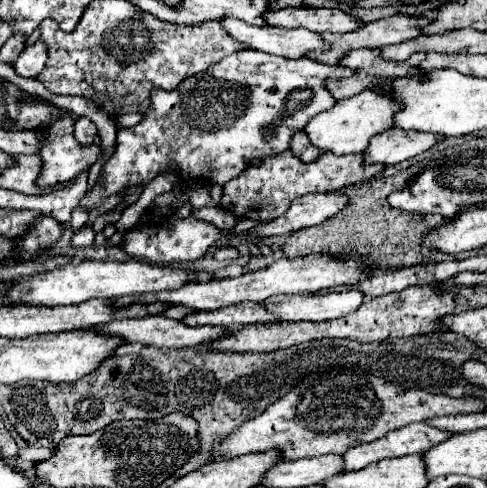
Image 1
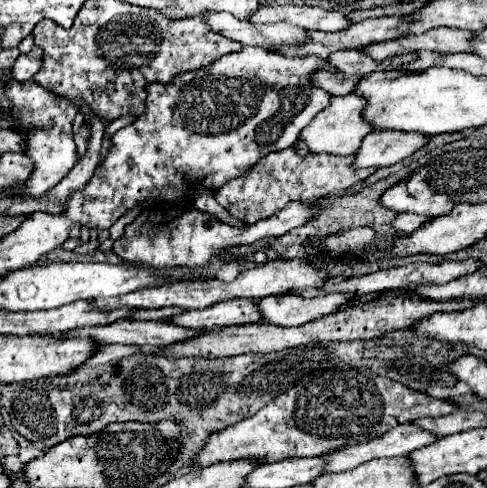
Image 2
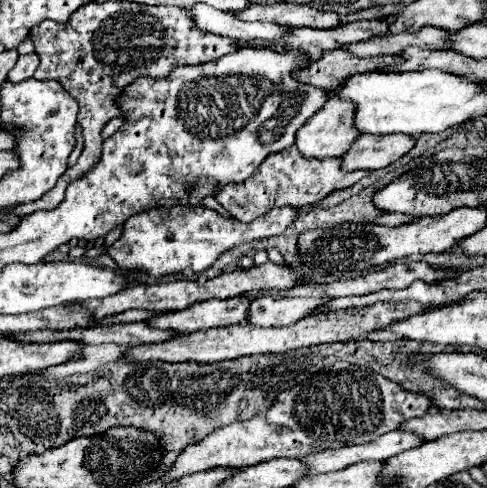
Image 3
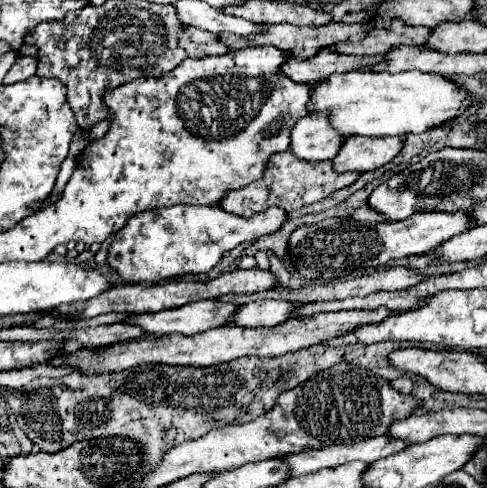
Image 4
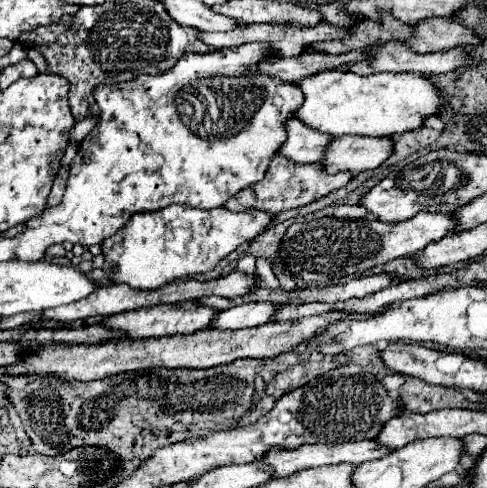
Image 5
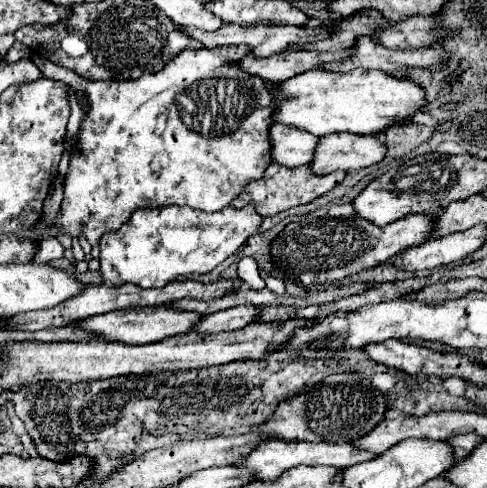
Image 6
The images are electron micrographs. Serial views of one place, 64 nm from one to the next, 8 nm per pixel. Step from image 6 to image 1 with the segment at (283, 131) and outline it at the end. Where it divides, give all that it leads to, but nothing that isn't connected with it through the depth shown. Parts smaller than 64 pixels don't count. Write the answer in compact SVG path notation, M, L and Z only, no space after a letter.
M362 92L354 98L338 100L334 108L314 116L304 130L316 148L330 150L334 154L358 154L368 148L372 136L386 132L394 126L392 120L396 112L400 112L400 102L374 92Z

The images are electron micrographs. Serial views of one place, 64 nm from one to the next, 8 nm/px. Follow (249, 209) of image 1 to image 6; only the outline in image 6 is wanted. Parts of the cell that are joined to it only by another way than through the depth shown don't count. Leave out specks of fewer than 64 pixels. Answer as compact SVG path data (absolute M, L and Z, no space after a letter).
M272 162L264 176L260 180L254 180L250 182L244 192L240 192L240 196L236 196L236 200L232 200L230 206L234 208L244 208L246 204L254 204L256 212L262 214L262 216L274 216L282 210L288 210L288 208L294 208L294 206L300 206L300 204L308 204L312 202L314 198L318 196L324 196L326 192L330 192L336 184L340 184L342 180L346 178L346 172L332 172L328 176L320 176L320 174L314 174L308 166L300 166L300 168L284 168L282 164L276 164Z

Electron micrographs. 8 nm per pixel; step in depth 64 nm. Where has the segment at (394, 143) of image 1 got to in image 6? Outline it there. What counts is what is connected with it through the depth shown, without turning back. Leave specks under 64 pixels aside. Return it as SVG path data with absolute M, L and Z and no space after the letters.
M328 134L320 138L312 170L316 174L330 174L336 170L360 170L384 160L386 144L376 136L356 134Z

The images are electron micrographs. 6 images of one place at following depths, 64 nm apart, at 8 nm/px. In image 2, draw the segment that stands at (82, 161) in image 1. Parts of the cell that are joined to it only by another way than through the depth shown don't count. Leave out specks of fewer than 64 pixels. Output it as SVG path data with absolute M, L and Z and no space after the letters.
M32 80L30 82L8 82L6 94L12 102L12 112L20 116L20 132L28 134L26 154L36 164L30 180L24 186L12 186L8 190L16 194L24 194L24 196L40 196L48 192L50 188L54 188L80 160L74 138L72 138L72 122L78 110L70 102L66 102L62 96L38 86Z

